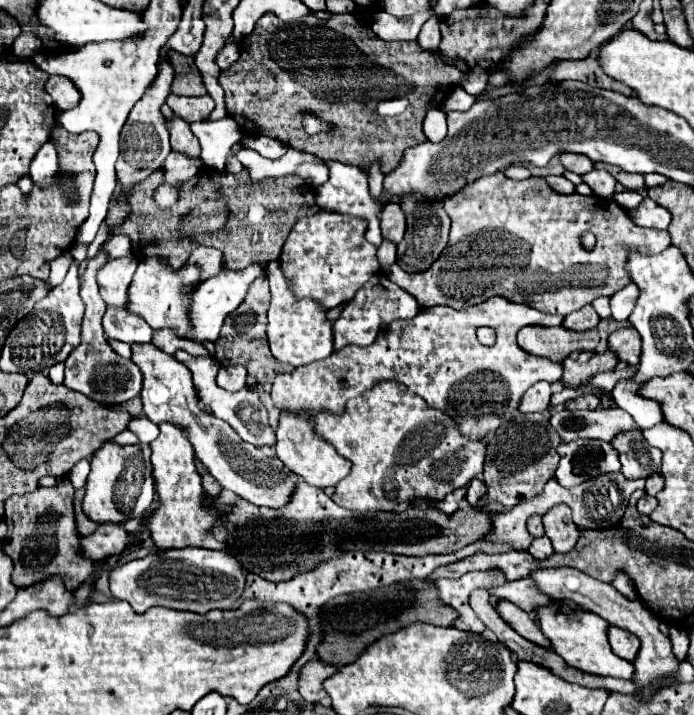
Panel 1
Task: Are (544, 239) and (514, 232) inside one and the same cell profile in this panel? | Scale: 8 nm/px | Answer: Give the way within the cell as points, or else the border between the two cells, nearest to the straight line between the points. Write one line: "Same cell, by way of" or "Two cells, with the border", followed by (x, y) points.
Same cell, by way of (529, 235)

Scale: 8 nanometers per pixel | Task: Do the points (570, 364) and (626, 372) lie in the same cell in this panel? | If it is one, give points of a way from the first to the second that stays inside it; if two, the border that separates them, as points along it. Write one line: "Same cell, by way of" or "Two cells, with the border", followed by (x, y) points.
Two cells, with the border (575, 388), (578, 387), (581, 383), (587, 382), (591, 377), (593, 377), (593, 375), (596, 375), (600, 372), (613, 370), (615, 368)

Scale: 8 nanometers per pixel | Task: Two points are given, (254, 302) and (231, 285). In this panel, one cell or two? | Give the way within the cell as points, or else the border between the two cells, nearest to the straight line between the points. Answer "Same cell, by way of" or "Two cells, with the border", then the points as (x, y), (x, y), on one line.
Two cells, with the border (221, 327), (224, 320), (239, 307), (241, 301), (245, 300), (245, 295), (247, 295), (253, 281), (256, 281), (257, 277), (265, 274)

